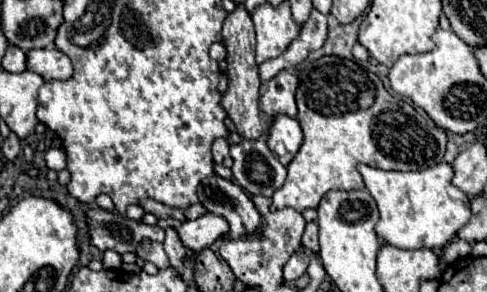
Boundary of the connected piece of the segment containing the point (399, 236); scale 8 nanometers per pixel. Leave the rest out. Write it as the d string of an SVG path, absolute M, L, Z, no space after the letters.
M445 161L423 171L383 171L369 165L357 165L365 189L377 203L379 221L375 233L385 243L399 249L435 249L455 239L457 231L469 221L469 197L451 185L453 167Z

